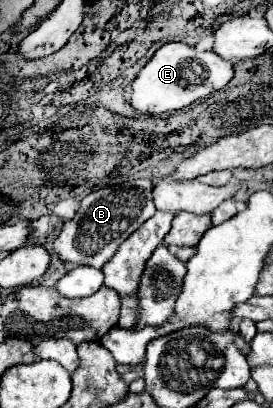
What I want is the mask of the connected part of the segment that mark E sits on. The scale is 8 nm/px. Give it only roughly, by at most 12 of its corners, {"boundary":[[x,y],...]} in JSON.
{"boundary":[[164,43],[130,83],[134,109],[184,109],[234,77],[214,51]]}

